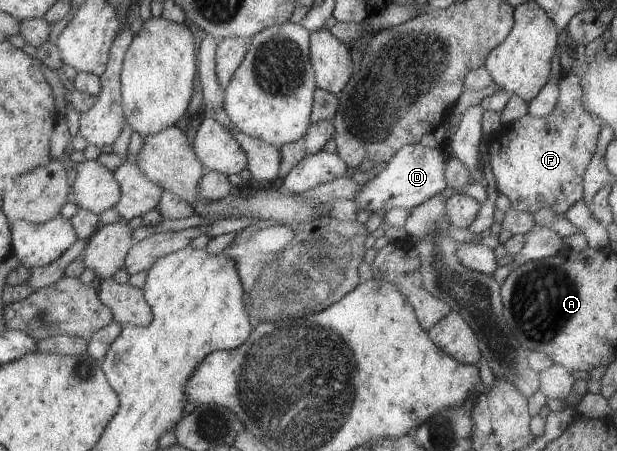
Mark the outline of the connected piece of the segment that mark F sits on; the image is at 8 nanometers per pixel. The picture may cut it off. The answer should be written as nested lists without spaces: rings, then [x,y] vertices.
[[[574,71],[563,72],[559,81],[558,99],[549,115],[535,118],[529,113],[511,122],[507,129],[489,135],[487,155],[489,167],[495,179],[498,194],[503,194],[511,203],[512,209],[524,213],[535,213],[541,207],[547,207],[555,213],[565,214],[565,211],[581,200],[583,195],[583,177],[597,146],[600,122],[592,115],[585,113],[581,107],[581,81]]]

